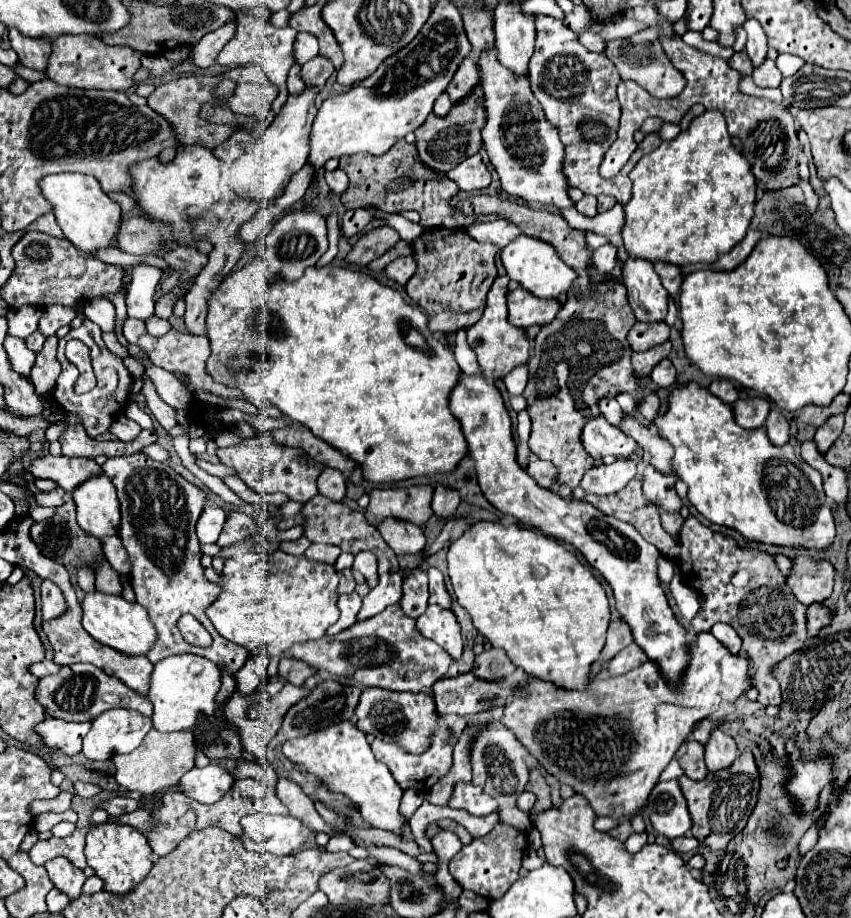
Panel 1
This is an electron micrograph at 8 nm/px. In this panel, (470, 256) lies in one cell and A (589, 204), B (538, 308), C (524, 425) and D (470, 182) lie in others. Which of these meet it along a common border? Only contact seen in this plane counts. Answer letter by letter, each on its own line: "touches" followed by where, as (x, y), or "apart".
A: apart
B: apart
C: apart
D: apart

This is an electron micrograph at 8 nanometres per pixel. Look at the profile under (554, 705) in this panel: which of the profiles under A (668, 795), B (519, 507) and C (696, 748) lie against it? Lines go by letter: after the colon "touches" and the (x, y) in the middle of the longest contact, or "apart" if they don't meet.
A: touches (650, 793)
B: touches (663, 672)
C: touches (681, 746)

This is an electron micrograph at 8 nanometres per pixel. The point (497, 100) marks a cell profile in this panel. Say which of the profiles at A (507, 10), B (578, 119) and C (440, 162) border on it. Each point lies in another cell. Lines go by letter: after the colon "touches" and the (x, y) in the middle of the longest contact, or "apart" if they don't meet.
A: touches (506, 67)
B: touches (555, 129)
C: touches (485, 112)

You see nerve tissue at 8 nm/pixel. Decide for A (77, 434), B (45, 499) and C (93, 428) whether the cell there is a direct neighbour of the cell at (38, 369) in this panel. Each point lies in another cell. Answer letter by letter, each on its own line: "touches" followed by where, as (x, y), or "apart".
A: apart
B: apart
C: touches (58, 362)

